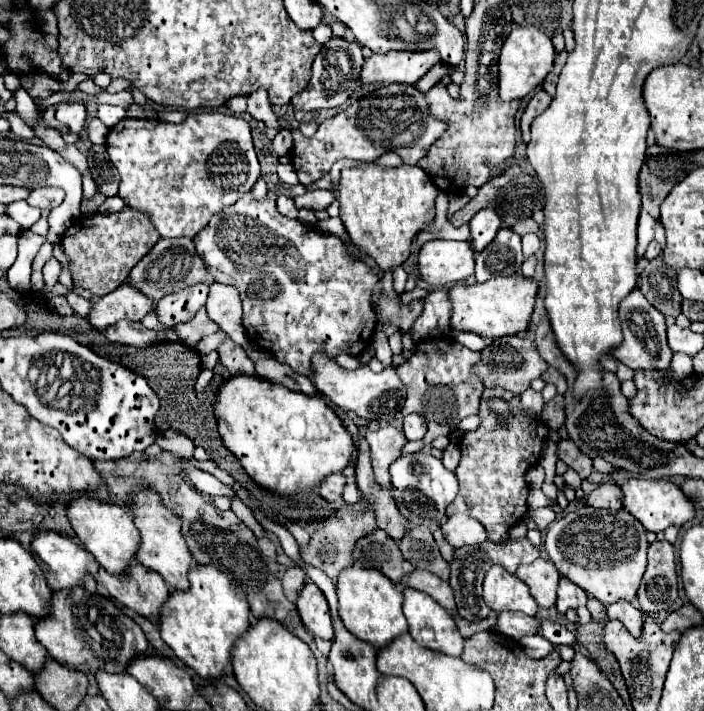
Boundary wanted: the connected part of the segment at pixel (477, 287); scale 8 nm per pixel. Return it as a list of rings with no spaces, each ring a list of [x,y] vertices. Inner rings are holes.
[[[513,273],[509,277],[493,277],[483,285],[475,283],[471,287],[465,283],[457,283],[451,289],[451,301],[453,301],[451,327],[459,331],[471,331],[489,339],[525,333],[535,309],[537,289],[539,285],[535,279],[519,273]]]

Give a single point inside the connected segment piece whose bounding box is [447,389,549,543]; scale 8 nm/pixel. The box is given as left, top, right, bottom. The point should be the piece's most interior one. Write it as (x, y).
(492, 488)

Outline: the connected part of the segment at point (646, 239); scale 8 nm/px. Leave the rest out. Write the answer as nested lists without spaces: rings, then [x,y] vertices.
[[[641,209],[637,223],[637,249],[635,249],[639,259],[645,255],[647,245],[653,241],[653,227],[655,227],[655,219],[645,209]]]

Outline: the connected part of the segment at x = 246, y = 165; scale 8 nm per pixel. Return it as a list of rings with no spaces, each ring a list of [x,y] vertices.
[[[191,111],[181,125],[157,119],[123,119],[107,135],[107,153],[119,169],[119,197],[149,215],[161,237],[195,237],[219,209],[233,205],[259,179],[251,127],[243,117]]]

